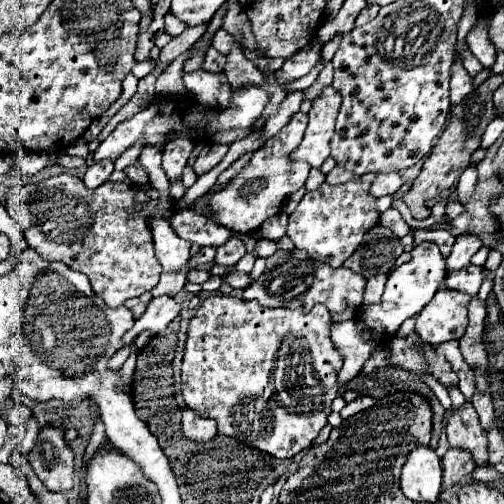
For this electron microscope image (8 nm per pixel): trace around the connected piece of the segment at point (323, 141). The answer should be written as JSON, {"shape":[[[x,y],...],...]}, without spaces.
{"shape":[[[326,87],[308,111],[310,123],[298,149],[292,151],[292,159],[304,159],[312,167],[320,167],[330,155],[330,139],[334,135],[334,121],[340,109],[340,93],[334,87]]]}

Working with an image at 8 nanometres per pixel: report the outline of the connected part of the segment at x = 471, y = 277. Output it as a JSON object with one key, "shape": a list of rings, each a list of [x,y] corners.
{"shape":[[[466,265],[460,271],[450,271],[446,275],[444,287],[446,289],[456,289],[456,291],[460,289],[460,291],[468,293],[470,297],[476,297],[478,295],[478,289],[482,285],[482,279],[484,279],[484,273],[482,273],[480,267]]]}

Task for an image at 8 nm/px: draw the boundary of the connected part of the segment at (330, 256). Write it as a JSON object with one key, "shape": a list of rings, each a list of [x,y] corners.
{"shape":[[[348,181],[340,185],[322,183],[318,189],[308,191],[290,215],[288,237],[296,249],[304,249],[320,265],[342,267],[342,263],[362,245],[364,235],[378,223],[376,197],[370,195],[370,183]]]}

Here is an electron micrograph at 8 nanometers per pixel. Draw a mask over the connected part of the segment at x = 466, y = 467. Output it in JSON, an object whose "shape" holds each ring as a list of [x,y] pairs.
{"shape":[[[448,449],[442,459],[442,471],[444,471],[444,487],[450,487],[470,475],[474,471],[476,463],[470,457],[468,449]]]}

